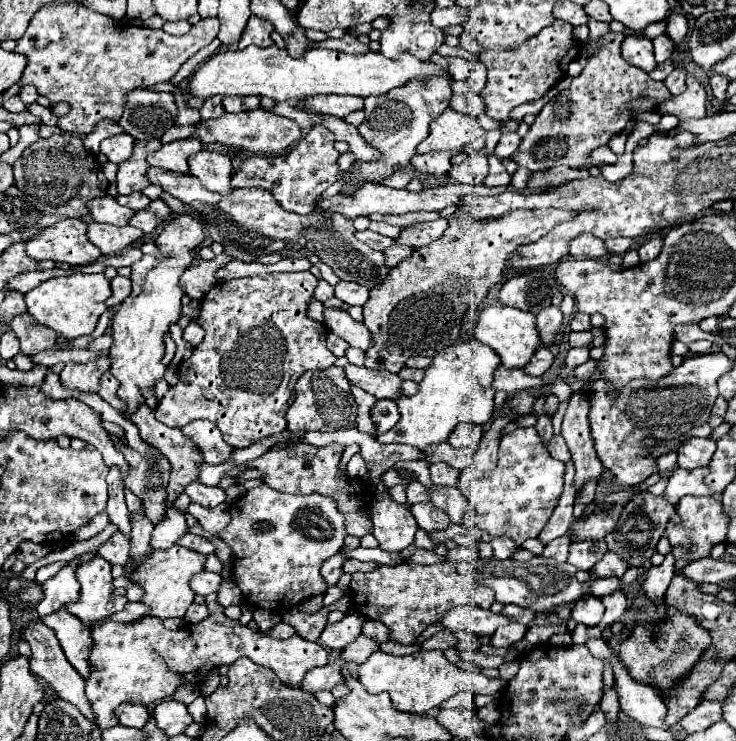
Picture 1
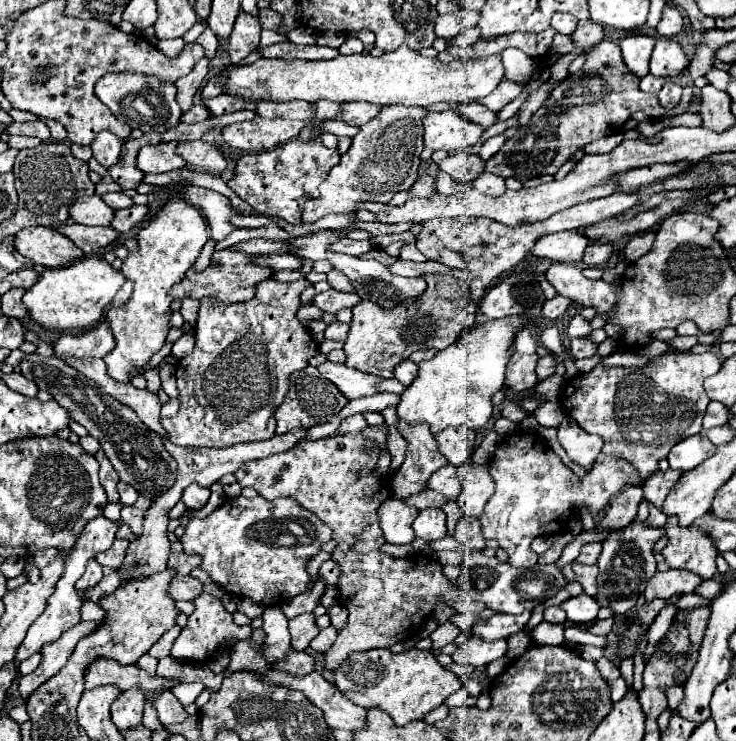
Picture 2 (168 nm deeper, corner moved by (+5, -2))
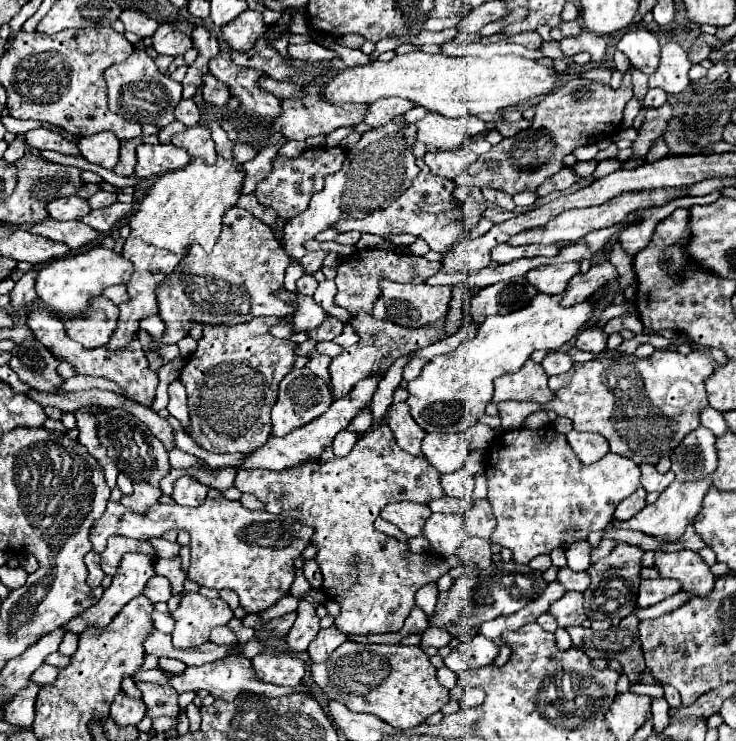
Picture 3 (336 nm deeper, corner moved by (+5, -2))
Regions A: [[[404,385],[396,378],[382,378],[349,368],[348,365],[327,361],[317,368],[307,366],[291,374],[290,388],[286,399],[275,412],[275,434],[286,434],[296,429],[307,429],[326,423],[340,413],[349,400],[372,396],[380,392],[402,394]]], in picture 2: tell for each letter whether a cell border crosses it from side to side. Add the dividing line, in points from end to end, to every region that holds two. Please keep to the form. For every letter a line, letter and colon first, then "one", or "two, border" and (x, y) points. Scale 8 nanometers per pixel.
A: two, border (317, 367), (333, 383), (348, 400)

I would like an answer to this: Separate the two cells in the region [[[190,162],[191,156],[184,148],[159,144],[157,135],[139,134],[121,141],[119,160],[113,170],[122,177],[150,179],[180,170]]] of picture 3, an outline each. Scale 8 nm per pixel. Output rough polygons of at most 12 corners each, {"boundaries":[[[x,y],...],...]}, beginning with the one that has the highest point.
{"boundaries":[[[139,134],[121,141],[116,174],[134,176],[136,150],[143,143],[159,144],[158,136]],[[143,143],[134,176],[157,178],[191,162],[184,148]]]}

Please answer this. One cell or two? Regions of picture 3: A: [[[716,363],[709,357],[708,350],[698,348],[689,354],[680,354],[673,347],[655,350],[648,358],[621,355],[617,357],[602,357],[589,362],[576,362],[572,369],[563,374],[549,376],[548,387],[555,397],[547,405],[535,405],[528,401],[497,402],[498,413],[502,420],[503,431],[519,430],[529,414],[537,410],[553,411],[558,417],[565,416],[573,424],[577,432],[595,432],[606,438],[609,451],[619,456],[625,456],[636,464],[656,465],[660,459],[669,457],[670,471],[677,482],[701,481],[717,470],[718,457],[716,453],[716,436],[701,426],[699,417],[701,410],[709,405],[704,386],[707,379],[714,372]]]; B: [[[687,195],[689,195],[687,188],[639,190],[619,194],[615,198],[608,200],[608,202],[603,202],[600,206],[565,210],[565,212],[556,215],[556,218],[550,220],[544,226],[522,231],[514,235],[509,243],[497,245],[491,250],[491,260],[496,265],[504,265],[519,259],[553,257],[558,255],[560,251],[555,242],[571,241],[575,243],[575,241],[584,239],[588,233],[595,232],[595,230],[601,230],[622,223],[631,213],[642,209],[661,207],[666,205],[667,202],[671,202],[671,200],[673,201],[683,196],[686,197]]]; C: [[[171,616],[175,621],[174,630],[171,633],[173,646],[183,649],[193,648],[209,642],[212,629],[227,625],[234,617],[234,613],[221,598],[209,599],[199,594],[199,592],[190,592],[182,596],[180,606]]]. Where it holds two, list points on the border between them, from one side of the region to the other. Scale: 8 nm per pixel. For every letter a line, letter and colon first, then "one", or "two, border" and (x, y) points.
A: two, border (700, 425), (692, 429), (675, 446), (669, 457)
B: two, border (554, 243), (531, 243), (509, 244)
C: one

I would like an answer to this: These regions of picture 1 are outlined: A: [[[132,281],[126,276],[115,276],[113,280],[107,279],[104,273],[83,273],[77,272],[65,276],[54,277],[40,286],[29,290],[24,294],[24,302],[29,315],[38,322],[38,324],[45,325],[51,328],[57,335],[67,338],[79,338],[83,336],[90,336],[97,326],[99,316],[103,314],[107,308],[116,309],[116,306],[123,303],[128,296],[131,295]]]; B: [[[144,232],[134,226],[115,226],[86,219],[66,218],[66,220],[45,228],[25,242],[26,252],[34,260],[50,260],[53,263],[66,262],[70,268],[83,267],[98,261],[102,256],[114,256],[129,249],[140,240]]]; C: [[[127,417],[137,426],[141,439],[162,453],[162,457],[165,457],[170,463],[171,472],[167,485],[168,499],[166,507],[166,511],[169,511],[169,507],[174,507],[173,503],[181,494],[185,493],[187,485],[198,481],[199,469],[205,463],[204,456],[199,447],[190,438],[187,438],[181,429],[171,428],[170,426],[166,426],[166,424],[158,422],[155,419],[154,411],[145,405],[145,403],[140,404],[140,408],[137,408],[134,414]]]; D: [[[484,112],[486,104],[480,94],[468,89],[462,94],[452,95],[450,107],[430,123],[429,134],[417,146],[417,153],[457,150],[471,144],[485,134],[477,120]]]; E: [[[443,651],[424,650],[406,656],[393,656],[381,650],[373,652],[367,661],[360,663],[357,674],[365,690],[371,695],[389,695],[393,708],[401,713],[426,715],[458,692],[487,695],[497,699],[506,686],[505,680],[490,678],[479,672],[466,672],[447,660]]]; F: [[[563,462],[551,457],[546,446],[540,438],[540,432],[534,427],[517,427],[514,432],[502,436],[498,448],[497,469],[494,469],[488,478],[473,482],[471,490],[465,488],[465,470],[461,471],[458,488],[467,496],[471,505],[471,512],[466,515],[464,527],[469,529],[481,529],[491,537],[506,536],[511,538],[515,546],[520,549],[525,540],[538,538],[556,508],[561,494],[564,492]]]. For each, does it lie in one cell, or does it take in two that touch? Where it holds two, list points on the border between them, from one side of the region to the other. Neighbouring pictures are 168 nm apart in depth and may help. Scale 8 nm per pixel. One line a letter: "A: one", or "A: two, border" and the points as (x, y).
A: two, border (111, 281), (111, 292), (104, 302), (108, 306)
B: two, border (87, 220), (85, 228), (86, 238), (103, 255)
C: one
D: two, border (449, 107), (467, 113), (476, 119)
E: one
F: one

